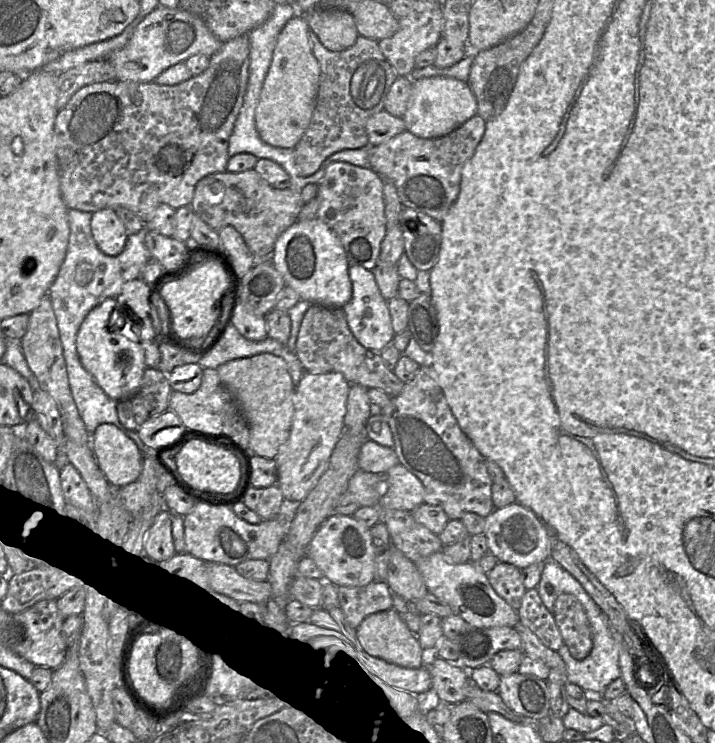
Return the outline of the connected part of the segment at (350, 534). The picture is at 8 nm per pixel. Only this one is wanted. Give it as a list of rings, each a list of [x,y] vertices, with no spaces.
[[[330,516],[312,538],[307,556],[323,572],[325,581],[337,587],[364,587],[375,581],[375,547],[370,529],[353,516]]]

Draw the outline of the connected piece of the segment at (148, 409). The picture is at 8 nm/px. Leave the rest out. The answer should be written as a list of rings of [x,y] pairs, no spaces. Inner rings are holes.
[[[147,367],[139,390],[117,403],[120,422],[127,429],[137,431],[148,419],[169,409],[171,392],[168,375],[158,368]]]

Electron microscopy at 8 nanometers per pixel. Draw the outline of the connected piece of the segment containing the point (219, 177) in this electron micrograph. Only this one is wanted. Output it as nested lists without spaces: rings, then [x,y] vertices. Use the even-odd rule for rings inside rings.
[[[254,168],[243,172],[225,171],[207,175],[197,183],[191,202],[194,213],[213,230],[233,226],[256,256],[272,255],[277,238],[297,221],[304,204],[301,192],[289,187],[272,187]]]

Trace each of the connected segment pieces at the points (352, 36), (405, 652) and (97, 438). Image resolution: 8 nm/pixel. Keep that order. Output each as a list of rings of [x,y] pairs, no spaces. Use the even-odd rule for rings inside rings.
[[[316,8],[304,13],[304,15],[306,16],[309,25],[309,31],[313,31],[317,35],[321,44],[328,50],[345,50],[355,43],[359,35],[355,20],[352,14],[348,11],[341,9]]]
[[[394,609],[368,616],[356,629],[356,633],[361,650],[372,657],[410,669],[426,665],[428,654]]]
[[[103,423],[91,434],[91,449],[108,482],[121,488],[138,479],[143,453],[136,443],[113,424]]]

